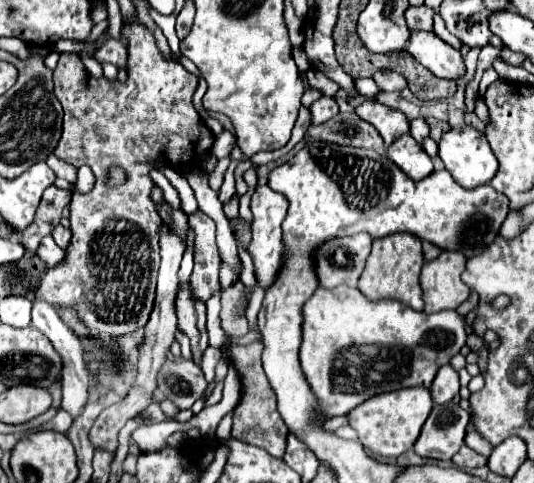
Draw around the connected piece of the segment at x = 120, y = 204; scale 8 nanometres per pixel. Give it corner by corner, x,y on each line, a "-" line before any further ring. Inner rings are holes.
136,16
130,22
122,22
120,34
128,40
126,82
108,80
106,76
94,78
84,68
80,56
72,52
60,54
58,66
54,70
54,80
56,80
54,94
64,108
62,138
54,154
60,160
72,164
74,168
80,168
82,164
90,166
96,182
88,194
72,192
72,202
70,202
72,238
66,248
66,262
62,262
62,266
50,268
44,274
38,288
38,298
50,302
56,310
62,310
62,308
76,310
78,318
82,318
82,324
88,330
98,330
102,336
110,336
110,338
140,332
148,322
148,306
138,306
138,296
148,298
148,290
152,286
152,274
154,274
156,236
162,226
162,218
158,216
156,206
150,200
150,190
154,184
148,176
148,172
154,170
150,166
150,158
172,154
174,162
164,160
164,164
170,168
176,166
176,170
184,172
190,166
200,166
204,154
214,144
212,132
206,128
206,124
200,120
198,112
192,106
192,94
198,86
198,78
190,74
182,64
174,60
166,60
156,46
154,34
144,24
140,24
-
112,164
124,166
128,174
128,180
124,186
116,186
116,188
106,186
106,174

